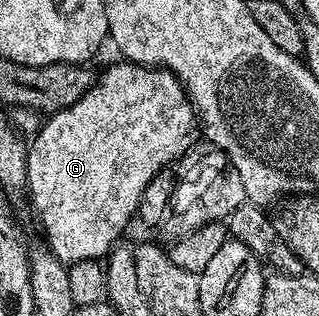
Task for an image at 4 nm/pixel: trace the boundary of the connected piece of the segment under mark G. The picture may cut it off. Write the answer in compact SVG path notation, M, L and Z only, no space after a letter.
M118 62L112 67L105 68L103 75L101 71L95 84L87 90L85 97L81 97L81 101L77 101L77 105L69 105L69 109L61 109L55 115L50 116L39 130L34 132L32 139L35 140L30 140L27 149L27 186L25 191L26 194L31 194L31 207L35 210L40 225L43 226L43 235L47 238L46 246L64 265L80 263L86 259L102 260L111 248L122 240L119 238L122 237L127 222L136 218L141 193L145 193L145 185L149 185L149 181L153 181L153 177L157 177L157 173L166 171L175 165L171 163L177 162L194 145L195 134L198 136L201 131L195 106L188 99L182 81L174 73L164 71L162 67L144 67L142 63Z

